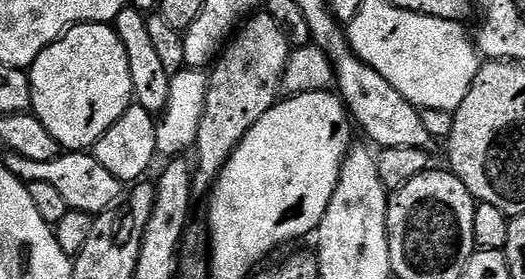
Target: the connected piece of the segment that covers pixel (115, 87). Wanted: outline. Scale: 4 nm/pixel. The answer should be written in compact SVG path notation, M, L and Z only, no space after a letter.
M76 24L54 40L29 69L30 111L57 138L60 149L94 149L96 142L133 103L129 54L111 24Z

